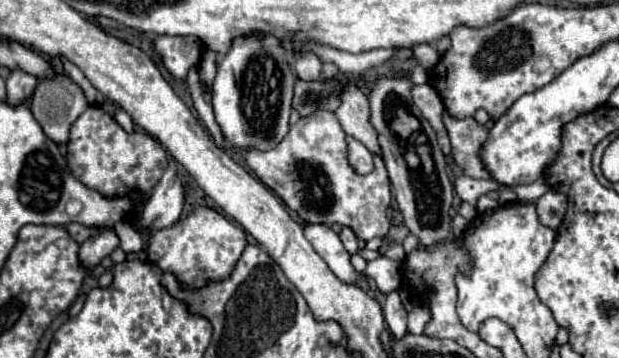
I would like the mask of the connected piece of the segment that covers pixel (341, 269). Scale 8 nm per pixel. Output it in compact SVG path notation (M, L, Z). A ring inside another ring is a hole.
M306 225L304 235L338 279L342 279L346 283L358 281L360 275L354 271L354 267L350 263L350 253L344 249L344 245L334 229L330 229L328 225Z

